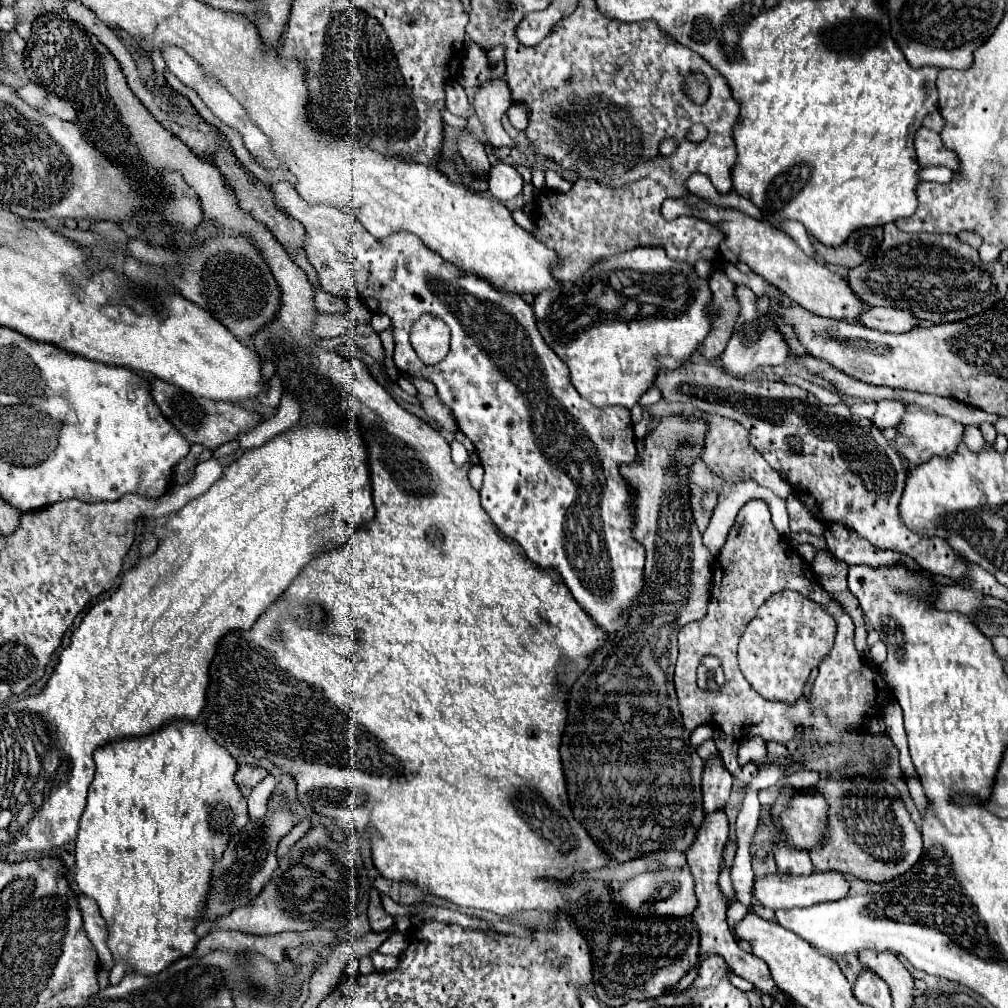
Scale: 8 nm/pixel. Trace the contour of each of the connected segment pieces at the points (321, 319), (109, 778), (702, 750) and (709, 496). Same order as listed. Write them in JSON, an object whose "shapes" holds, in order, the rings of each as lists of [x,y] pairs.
{"shapes":[[[[320,314],[316,318],[316,326],[314,326],[312,334],[320,336],[320,338],[334,338],[334,336],[342,336],[342,334],[350,332],[352,326],[356,326],[356,320],[352,320],[352,318],[334,316],[334,314]]],[[[176,720],[162,728],[160,732],[154,732],[152,736],[142,736],[136,740],[120,740],[106,744],[94,752],[94,762],[96,762],[96,774],[94,780],[88,788],[88,802],[80,820],[80,830],[76,838],[76,886],[78,890],[92,898],[98,908],[100,916],[106,922],[108,938],[106,946],[112,952],[114,964],[126,964],[130,974],[142,974],[142,976],[156,976],[156,972],[162,972],[182,956],[188,956],[196,950],[198,946],[198,936],[194,934],[196,924],[202,920],[204,914],[204,904],[208,900],[208,890],[210,890],[210,878],[212,878],[212,868],[232,842],[236,834],[242,834],[246,824],[248,824],[248,806],[246,798],[238,790],[238,784],[234,782],[234,774],[238,770],[236,760],[230,756],[230,752],[222,746],[218,746],[206,732],[202,724],[196,722],[186,722],[186,720]]],[[[713,738],[706,740],[706,742],[700,745],[697,753],[704,762],[719,755]]],[[[704,490],[704,496],[702,496],[702,510],[704,514],[714,514],[714,508],[718,504],[718,492],[714,490]]]]}

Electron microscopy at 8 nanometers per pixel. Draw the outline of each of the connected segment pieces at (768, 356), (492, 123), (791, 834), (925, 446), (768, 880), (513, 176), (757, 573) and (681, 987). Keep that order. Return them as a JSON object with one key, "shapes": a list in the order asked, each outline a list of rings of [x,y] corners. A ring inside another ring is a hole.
{"shapes":[[[[736,284],[734,288],[734,296],[738,300],[738,306],[740,306],[740,314],[736,318],[736,324],[734,324],[734,330],[732,330],[732,336],[720,356],[720,362],[722,362],[722,368],[726,374],[734,376],[734,378],[744,378],[756,370],[760,370],[762,366],[780,366],[786,362],[788,358],[788,348],[786,348],[786,342],[784,342],[784,336],[782,332],[778,332],[774,328],[774,316],[768,312],[766,316],[760,316],[756,312],[756,296],[754,292],[744,286],[744,284]]],[[[488,80],[486,84],[480,86],[476,100],[474,100],[474,112],[480,118],[484,132],[488,136],[488,144],[492,148],[500,148],[500,146],[515,146],[514,140],[506,134],[506,130],[502,128],[500,118],[506,114],[510,106],[510,98],[508,98],[508,86],[504,84],[504,80]]],[[[798,792],[778,820],[788,844],[800,850],[820,846],[826,832],[826,808],[828,804],[822,798]]],[[[914,410],[914,412],[906,412],[902,416],[902,422],[898,426],[898,438],[896,438],[896,450],[910,462],[922,464],[928,462],[932,456],[940,456],[940,458],[948,458],[952,454],[956,454],[960,440],[962,440],[962,424],[956,424],[954,420],[948,420],[944,416],[936,416],[932,412],[924,412],[924,410]]],[[[812,872],[810,876],[794,876],[794,874],[768,874],[754,878],[752,896],[770,910],[790,910],[790,908],[806,908],[820,902],[840,900],[848,892],[848,884],[836,872]]],[[[498,162],[492,166],[492,174],[488,180],[488,192],[496,200],[506,202],[506,200],[516,198],[522,192],[522,186],[524,186],[524,182],[516,168],[512,168],[504,162]]],[[[750,500],[746,502],[736,520],[734,526],[728,532],[726,544],[718,554],[718,560],[722,562],[714,566],[712,570],[712,580],[710,580],[710,588],[708,588],[708,614],[700,620],[700,622],[692,622],[686,624],[680,634],[678,634],[678,646],[680,646],[680,654],[678,654],[678,662],[676,662],[676,672],[674,672],[674,688],[676,688],[676,696],[678,696],[678,704],[680,704],[680,714],[682,714],[682,724],[694,732],[700,724],[708,724],[714,728],[722,730],[726,736],[744,740],[746,736],[762,736],[766,742],[774,740],[780,744],[786,744],[790,740],[794,740],[796,734],[800,734],[800,724],[802,724],[802,742],[804,744],[834,744],[834,742],[842,742],[844,734],[848,734],[848,726],[856,726],[858,732],[866,730],[866,724],[880,716],[884,710],[884,702],[890,700],[890,688],[886,686],[882,674],[876,668],[868,668],[866,662],[860,658],[858,650],[854,648],[854,622],[852,618],[844,612],[842,604],[838,600],[834,600],[824,588],[820,588],[810,564],[798,556],[788,540],[784,536],[780,536],[770,520],[770,510],[768,504],[764,500]],[[778,590],[798,590],[804,596],[814,598],[818,604],[826,606],[830,612],[834,612],[834,618],[838,622],[838,632],[836,632],[836,642],[832,652],[822,660],[820,664],[820,674],[818,674],[818,682],[812,688],[810,696],[800,698],[800,702],[776,702],[776,700],[766,700],[762,698],[750,684],[748,680],[742,676],[740,668],[738,668],[738,658],[736,658],[736,650],[738,650],[738,640],[744,634],[744,628],[750,624],[750,618],[756,616],[758,608]],[[704,656],[714,656],[720,660],[720,666],[724,670],[724,678],[726,682],[718,688],[718,690],[700,690],[696,684],[696,670],[698,664],[702,662]],[[868,690],[876,690],[874,694],[874,704],[868,706]]],[[[695,966],[688,972],[688,974],[686,974],[686,976],[684,976],[684,978],[682,978],[682,980],[680,980],[680,982],[676,986],[674,986],[674,988],[670,989],[669,993],[682,992],[686,990],[695,980],[697,975],[698,975],[698,966]]]]}

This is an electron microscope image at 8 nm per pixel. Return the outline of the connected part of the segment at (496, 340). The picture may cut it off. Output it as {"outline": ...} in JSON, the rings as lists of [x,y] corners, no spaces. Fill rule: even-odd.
{"outline":[[[288,180],[268,182],[266,186],[272,190],[278,210],[296,218],[306,228],[306,254],[318,272],[322,290],[340,298],[354,296],[370,310],[392,318],[396,368],[404,374],[430,380],[442,404],[454,414],[458,430],[476,446],[484,468],[484,482],[478,494],[482,508],[500,532],[518,542],[534,564],[556,570],[576,602],[602,630],[622,630],[630,604],[638,592],[642,592],[644,568],[644,548],[640,548],[630,534],[630,486],[618,472],[622,464],[630,464],[636,458],[630,410],[596,408],[572,388],[568,368],[564,368],[562,360],[548,348],[540,336],[530,304],[520,296],[500,296],[500,292],[492,292],[476,274],[466,274],[454,264],[444,264],[440,256],[428,252],[422,240],[416,240],[416,236],[408,232],[396,232],[396,236],[376,240],[364,230],[356,216],[348,216],[330,206],[306,204]],[[424,314],[440,318],[452,332],[448,356],[432,366],[424,364],[410,344],[410,330]]]}

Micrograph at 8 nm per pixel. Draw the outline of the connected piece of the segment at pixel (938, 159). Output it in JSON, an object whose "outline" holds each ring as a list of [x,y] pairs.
{"outline":[[[920,128],[914,134],[914,148],[916,148],[920,168],[948,166],[950,170],[956,170],[956,156],[952,156],[952,152],[948,152],[944,148],[944,144],[936,132]]]}

